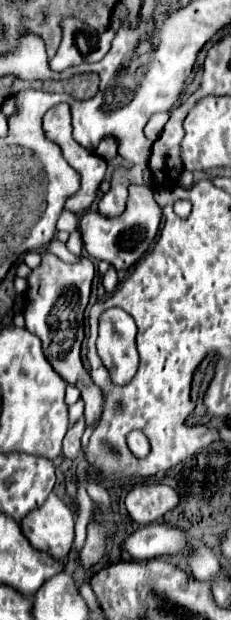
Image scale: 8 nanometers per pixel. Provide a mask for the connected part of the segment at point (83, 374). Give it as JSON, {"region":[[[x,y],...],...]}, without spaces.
{"region":[[[44,253],[42,265],[32,271],[28,277],[28,307],[24,313],[26,329],[42,339],[42,349],[48,363],[58,371],[68,383],[78,385],[80,389],[86,381],[92,383],[90,373],[82,365],[82,341],[84,341],[84,311],[90,299],[94,279],[94,265],[88,257],[82,257],[78,263],[64,263],[52,253]]]}

